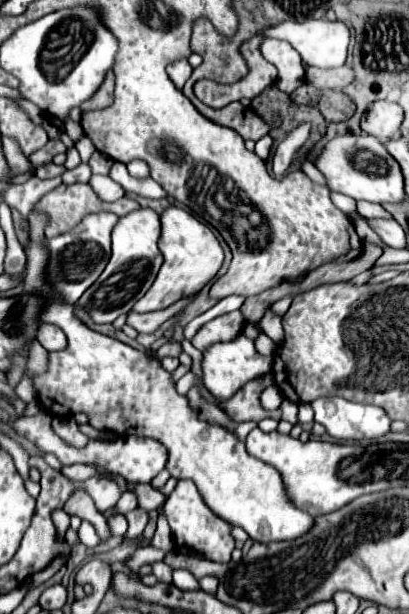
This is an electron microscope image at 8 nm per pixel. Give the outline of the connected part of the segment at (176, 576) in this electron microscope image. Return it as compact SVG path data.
M185 569L173 571L173 585L179 587L179 589L183 589L183 591L199 591L201 589L199 583L197 583L197 579L189 571L185 571Z

